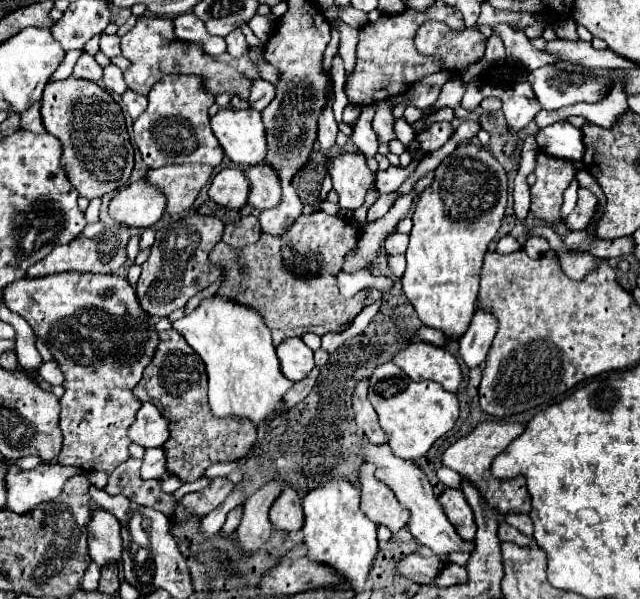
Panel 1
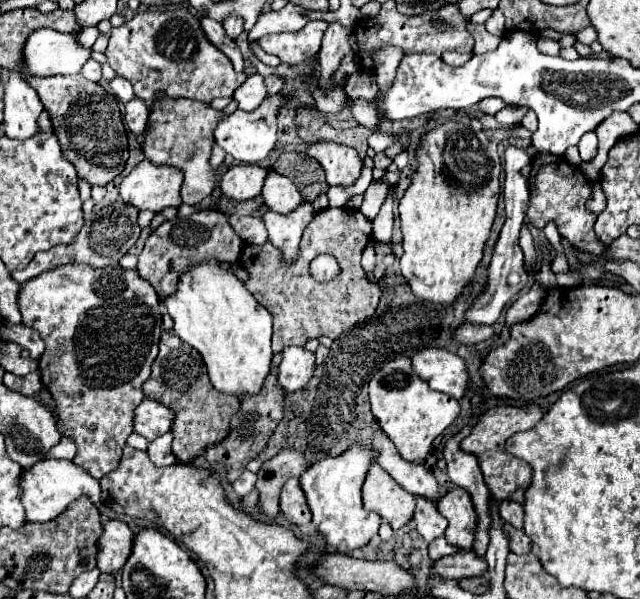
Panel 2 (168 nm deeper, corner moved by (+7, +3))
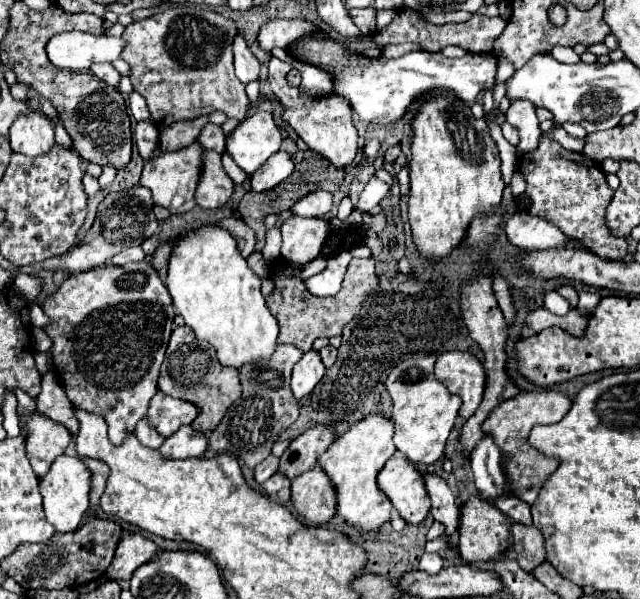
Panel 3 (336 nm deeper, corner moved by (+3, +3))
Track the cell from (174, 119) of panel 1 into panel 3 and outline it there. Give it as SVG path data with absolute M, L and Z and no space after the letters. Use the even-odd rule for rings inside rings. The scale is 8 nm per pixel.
M205 150L205 172L197 186L197 204L201 208L223 208L235 194L235 184L221 164L221 154Z

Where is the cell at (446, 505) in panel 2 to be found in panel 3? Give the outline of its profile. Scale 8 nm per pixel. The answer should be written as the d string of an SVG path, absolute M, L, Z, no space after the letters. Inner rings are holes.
M473 496L461 506L461 526L459 526L459 552L467 564L489 562L501 558L511 548L511 518L485 500Z

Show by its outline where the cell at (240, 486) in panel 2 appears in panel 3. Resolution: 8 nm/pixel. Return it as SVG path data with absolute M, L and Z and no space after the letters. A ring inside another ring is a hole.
M269 454L269 456L255 468L255 480L257 480L259 484L263 484L263 482L269 480L277 470L279 470L279 458L275 458L273 454Z

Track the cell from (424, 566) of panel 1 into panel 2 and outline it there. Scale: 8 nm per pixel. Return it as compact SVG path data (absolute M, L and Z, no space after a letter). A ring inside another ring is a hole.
M459 550L457 554L443 556L439 560L433 560L431 564L431 574L435 578L445 578L445 580L481 576L485 574L485 570L487 570L487 562L477 558L471 550Z

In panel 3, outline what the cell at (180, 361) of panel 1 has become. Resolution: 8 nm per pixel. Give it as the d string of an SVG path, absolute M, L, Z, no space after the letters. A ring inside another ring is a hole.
M189 326L175 328L171 334L169 348L161 366L159 390L173 398L181 398L199 406L201 414L195 418L193 428L201 432L211 432L213 426L217 426L217 422L221 422L225 416L225 410L241 396L237 370L231 366L221 366L215 348L205 340L197 340Z

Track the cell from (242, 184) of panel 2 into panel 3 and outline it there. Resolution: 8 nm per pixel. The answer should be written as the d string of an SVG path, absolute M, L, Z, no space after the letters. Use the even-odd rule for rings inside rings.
M279 150L277 154L273 154L253 174L253 178L251 178L251 190L255 190L255 192L271 190L279 182L283 182L291 172L293 172L293 160L291 160L291 156L287 152L283 152L283 150Z

